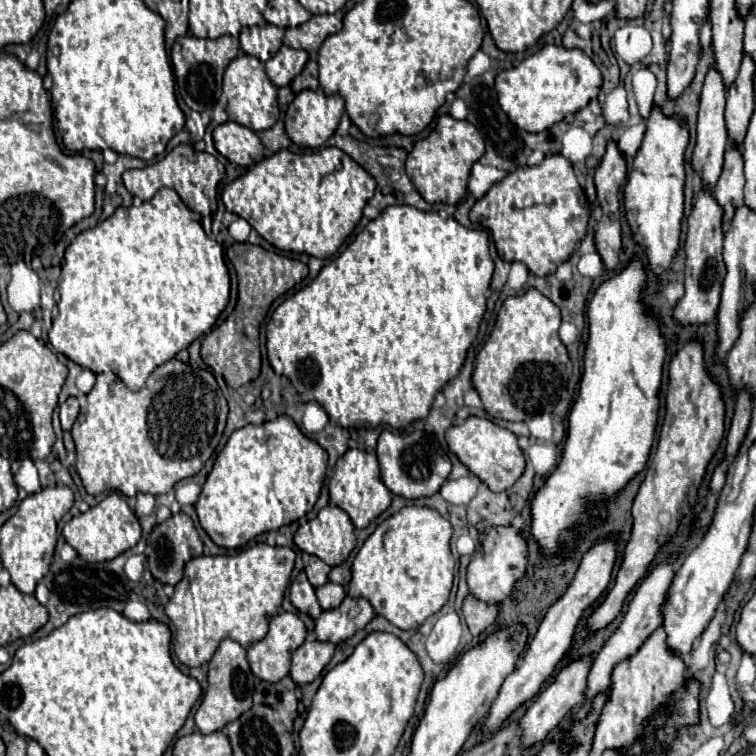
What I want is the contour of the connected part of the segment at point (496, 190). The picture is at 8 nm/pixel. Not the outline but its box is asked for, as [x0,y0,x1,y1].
[470,154,590,276]

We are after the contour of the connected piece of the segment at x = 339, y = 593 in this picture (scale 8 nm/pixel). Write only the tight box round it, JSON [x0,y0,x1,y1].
[316,582,346,610]

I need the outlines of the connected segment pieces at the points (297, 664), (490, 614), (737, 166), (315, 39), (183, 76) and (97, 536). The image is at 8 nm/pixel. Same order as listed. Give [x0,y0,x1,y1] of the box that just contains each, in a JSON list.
[[290,640,334,684],[462,596,498,636],[712,146,744,224],[283,14,342,54],[170,34,238,112],[62,492,142,562]]

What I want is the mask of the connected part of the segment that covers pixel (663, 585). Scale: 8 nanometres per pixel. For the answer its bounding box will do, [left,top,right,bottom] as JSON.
[572,556,676,722]

